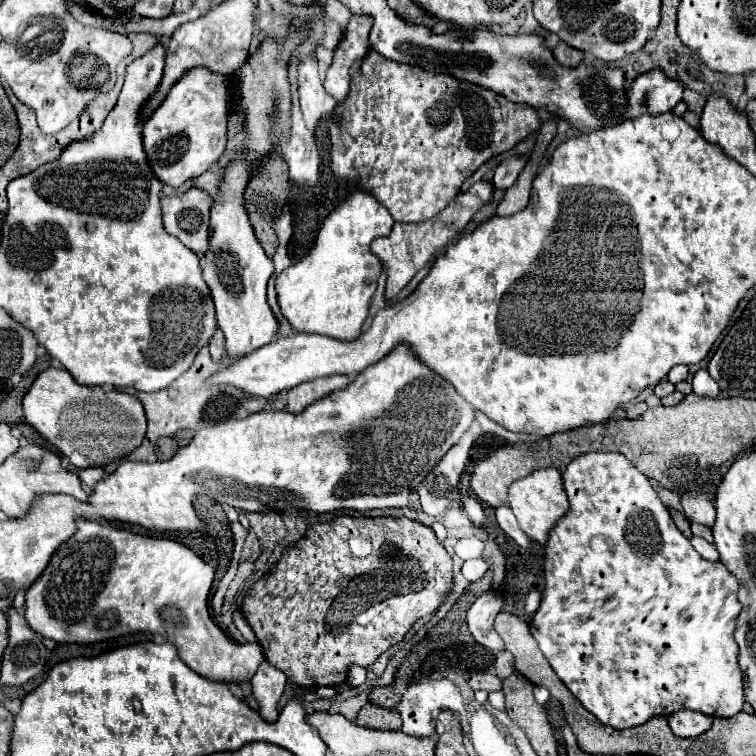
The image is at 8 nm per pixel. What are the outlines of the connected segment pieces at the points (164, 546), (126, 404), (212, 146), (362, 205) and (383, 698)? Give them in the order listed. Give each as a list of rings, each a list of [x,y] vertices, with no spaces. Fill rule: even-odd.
[[[76,520],[76,534],[52,554],[44,574],[26,590],[26,620],[38,634],[56,642],[92,644],[130,632],[162,634],[178,648],[180,658],[198,674],[220,682],[246,682],[264,662],[258,642],[232,642],[210,618],[208,594],[214,582],[214,568],[200,560],[190,548],[168,540],[148,538],[110,524]]]
[[[48,368],[38,374],[24,396],[24,418],[76,468],[120,462],[146,436],[146,414],[136,398],[114,388],[76,384],[66,368]]]
[[[204,68],[190,70],[172,86],[172,90],[166,94],[164,102],[148,116],[144,124],[144,150],[148,154],[148,162],[154,170],[154,174],[160,178],[160,182],[170,186],[182,186],[186,180],[192,180],[200,174],[204,174],[210,164],[214,164],[220,154],[226,148],[226,126],[228,126],[228,110],[230,110],[230,80],[224,74],[216,74]]]
[[[354,192],[342,202],[320,228],[314,248],[276,278],[278,306],[296,332],[324,334],[336,340],[356,340],[368,316],[368,306],[382,272],[380,262],[370,252],[374,238],[392,232],[394,218],[366,192]]]
[[[374,688],[368,696],[368,700],[376,706],[382,706],[382,708],[396,708],[398,704],[388,704],[388,688]]]

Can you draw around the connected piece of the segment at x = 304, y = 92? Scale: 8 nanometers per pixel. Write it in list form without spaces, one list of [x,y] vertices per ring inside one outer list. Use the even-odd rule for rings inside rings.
[[[304,58],[304,62],[298,68],[298,92],[300,92],[300,106],[304,114],[306,128],[314,134],[318,122],[328,116],[336,106],[336,98],[332,98],[318,78],[318,66],[316,58]]]

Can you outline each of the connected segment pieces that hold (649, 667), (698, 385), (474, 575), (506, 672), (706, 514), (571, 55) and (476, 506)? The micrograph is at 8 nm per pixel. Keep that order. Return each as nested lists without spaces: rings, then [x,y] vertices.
[[[618,452],[582,454],[566,466],[562,478],[564,490],[570,500],[570,510],[562,520],[558,520],[558,524],[550,532],[544,560],[546,588],[542,592],[540,608],[536,610],[530,622],[530,632],[536,638],[542,654],[558,674],[558,678],[570,688],[570,692],[582,702],[582,706],[588,712],[592,712],[602,724],[608,724],[616,730],[642,726],[654,716],[670,716],[672,712],[684,708],[698,710],[706,716],[738,714],[744,704],[744,684],[742,670],[738,666],[738,646],[734,642],[734,628],[742,606],[738,602],[738,580],[734,578],[734,574],[728,572],[726,566],[722,566],[722,562],[708,562],[694,550],[690,540],[672,522],[668,508],[660,502],[648,478],[642,472],[638,472],[626,456]]]
[[[698,370],[694,374],[692,386],[694,386],[694,392],[700,394],[700,396],[718,396],[720,394],[718,384],[712,380],[712,376],[708,374],[708,370]]]
[[[478,558],[465,561],[461,572],[465,575],[465,578],[472,583],[480,579],[488,568],[488,564],[482,558]]]
[[[502,650],[496,654],[496,662],[494,662],[494,674],[504,680],[514,672],[514,658],[508,650]]]
[[[710,488],[710,494],[702,494],[700,490],[694,490],[694,492],[688,492],[682,496],[682,508],[690,522],[698,522],[708,528],[714,524],[716,510],[710,502],[714,498],[714,492],[716,490],[712,490],[712,488]]]
[[[560,42],[558,48],[554,48],[554,58],[566,68],[576,68],[584,60],[584,52]]]
[[[464,496],[464,498],[462,498],[462,508],[464,508],[464,512],[468,514],[468,518],[470,518],[474,524],[482,526],[482,524],[486,522],[486,512],[484,512],[484,506],[482,506],[480,500],[476,500],[476,498],[472,498],[472,496]]]

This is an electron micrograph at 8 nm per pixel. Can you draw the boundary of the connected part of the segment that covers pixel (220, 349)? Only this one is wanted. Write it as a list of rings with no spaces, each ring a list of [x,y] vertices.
[[[216,328],[216,332],[214,332],[214,336],[212,336],[208,346],[210,346],[210,354],[212,354],[214,360],[218,360],[220,354],[224,354],[224,334],[222,334],[220,328]]]

